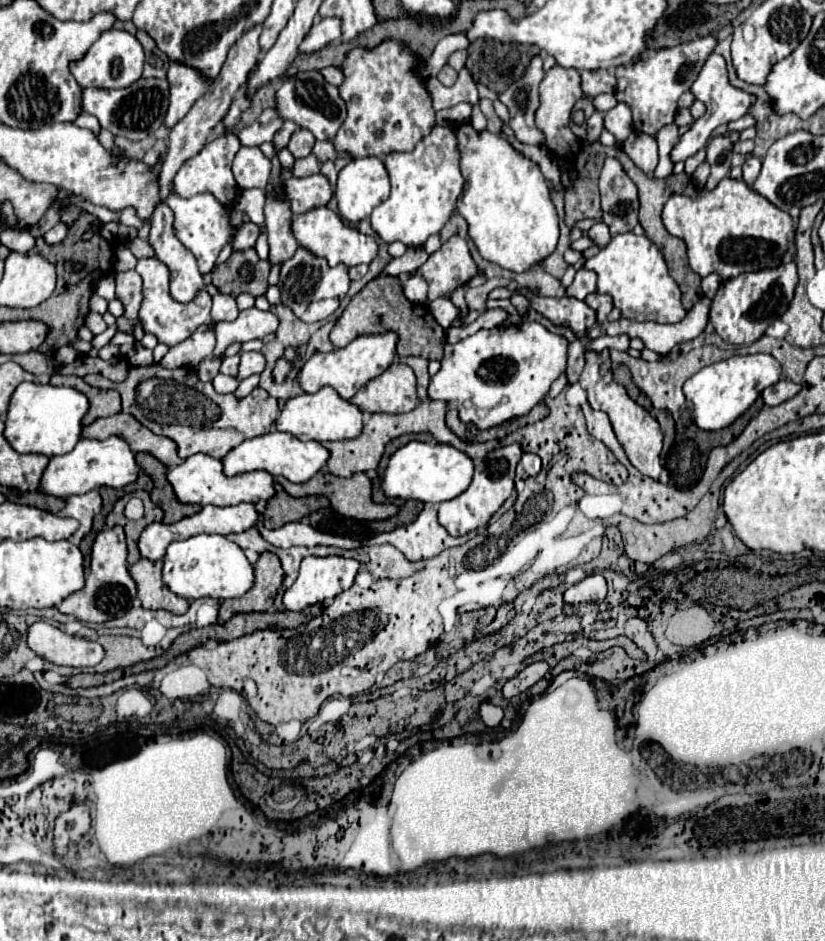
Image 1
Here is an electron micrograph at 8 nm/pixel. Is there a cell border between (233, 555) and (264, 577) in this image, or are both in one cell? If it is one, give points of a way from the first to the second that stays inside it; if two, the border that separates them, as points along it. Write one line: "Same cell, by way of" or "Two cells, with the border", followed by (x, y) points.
Two cells, with the border (220, 602), (242, 597), (251, 589), (254, 583), (254, 567), (252, 565)

